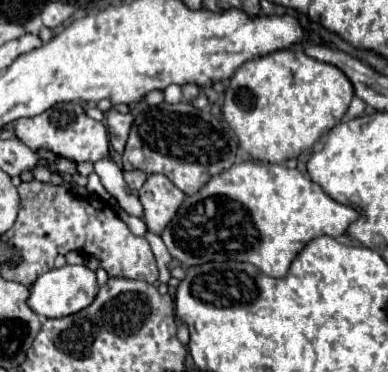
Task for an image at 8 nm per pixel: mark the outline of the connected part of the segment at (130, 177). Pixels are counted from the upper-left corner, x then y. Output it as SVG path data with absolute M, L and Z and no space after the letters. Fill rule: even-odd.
M134 169L130 173L124 173L124 179L126 179L126 183L128 183L128 187L132 191L138 191L144 185L144 181L146 181L146 173L140 171L140 169Z

